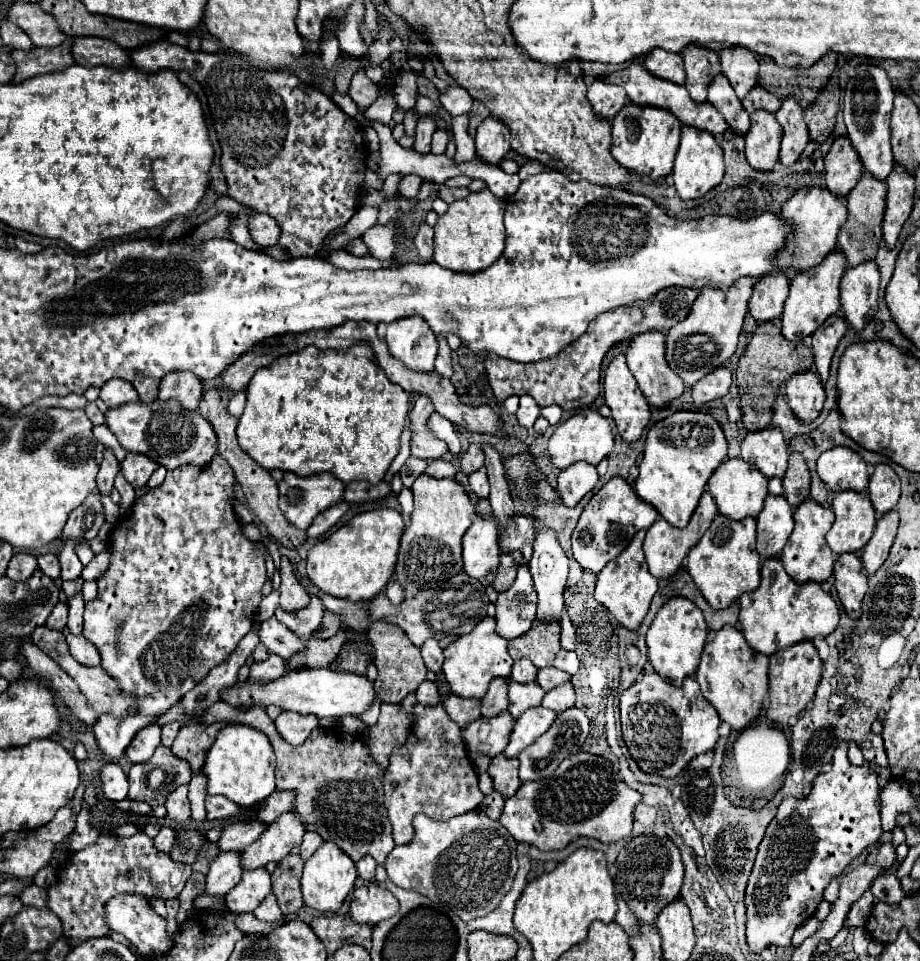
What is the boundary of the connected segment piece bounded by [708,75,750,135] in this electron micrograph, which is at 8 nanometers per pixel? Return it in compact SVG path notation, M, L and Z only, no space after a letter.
M718 75L710 87L708 87L708 101L724 115L726 123L736 135L746 135L750 129L750 117L744 111L740 99L734 95L734 89L730 87L728 79L724 75Z

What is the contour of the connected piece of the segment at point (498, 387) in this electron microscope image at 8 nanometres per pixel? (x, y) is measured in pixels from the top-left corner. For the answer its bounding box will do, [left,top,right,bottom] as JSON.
[484,287,698,411]

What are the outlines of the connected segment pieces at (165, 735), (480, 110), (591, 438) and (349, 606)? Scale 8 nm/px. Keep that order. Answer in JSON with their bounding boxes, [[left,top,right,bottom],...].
[[162,721,180,747],[468,101,490,137],[548,409,614,469],[295,569,368,633]]

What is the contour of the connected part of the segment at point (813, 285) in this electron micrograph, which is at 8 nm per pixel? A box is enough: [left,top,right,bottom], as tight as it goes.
[782,251,846,341]

